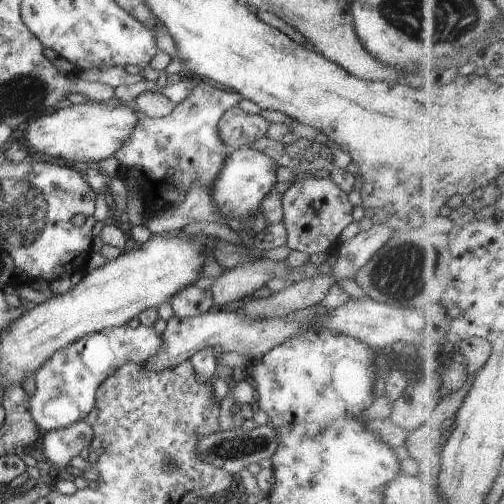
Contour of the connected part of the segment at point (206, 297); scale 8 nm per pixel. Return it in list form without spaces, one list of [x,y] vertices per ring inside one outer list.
[[[190,285],[175,292],[171,296],[169,304],[173,310],[173,315],[183,319],[204,314],[213,307],[214,302],[209,289],[201,290],[197,286]]]

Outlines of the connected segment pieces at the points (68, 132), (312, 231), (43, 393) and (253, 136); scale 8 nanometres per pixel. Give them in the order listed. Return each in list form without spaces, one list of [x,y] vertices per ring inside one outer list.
[[[115,100],[103,103],[86,102],[79,105],[63,106],[59,110],[48,110],[32,118],[26,125],[21,127],[22,135],[20,140],[27,148],[45,154],[45,156],[61,158],[68,163],[79,162],[96,165],[99,160],[112,156],[113,152],[127,140],[127,136],[131,134],[131,128],[135,126],[138,116],[138,112],[127,108],[125,104],[116,103]]]
[[[298,177],[282,194],[282,224],[286,229],[285,246],[291,251],[308,255],[325,253],[335,244],[343,228],[352,222],[353,206],[348,200],[348,194],[340,190],[329,177]]]
[[[122,325],[91,332],[78,340],[55,350],[33,374],[35,391],[29,397],[27,410],[38,430],[59,429],[81,421],[94,407],[97,386],[125,362],[143,366],[149,362],[159,346],[163,344],[162,334],[157,334],[152,326],[138,325],[129,328]]]
[[[233,106],[220,115],[217,134],[228,151],[235,151],[264,137],[269,124],[260,115],[245,114],[238,106]]]

